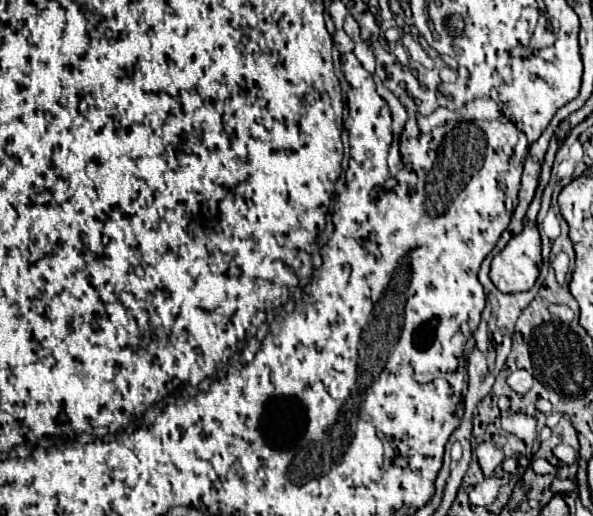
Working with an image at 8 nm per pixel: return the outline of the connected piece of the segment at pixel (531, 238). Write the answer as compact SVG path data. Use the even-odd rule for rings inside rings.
M531 212L525 214L521 234L493 258L489 276L501 292L525 292L535 284L541 262L541 236Z

